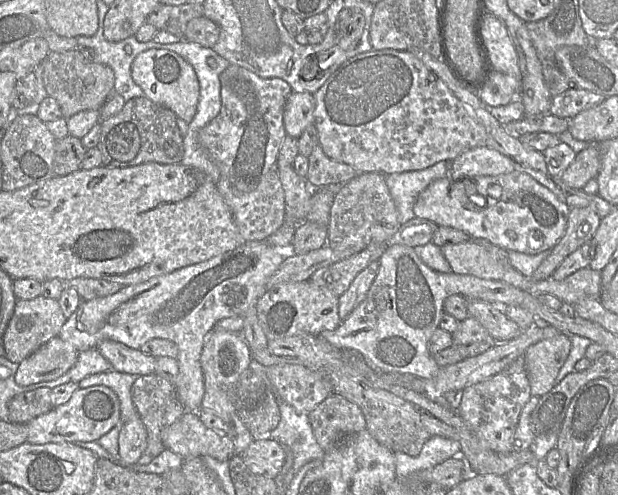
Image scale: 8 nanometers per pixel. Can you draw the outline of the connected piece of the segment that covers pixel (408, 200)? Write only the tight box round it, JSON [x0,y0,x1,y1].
[385,161,450,225]

